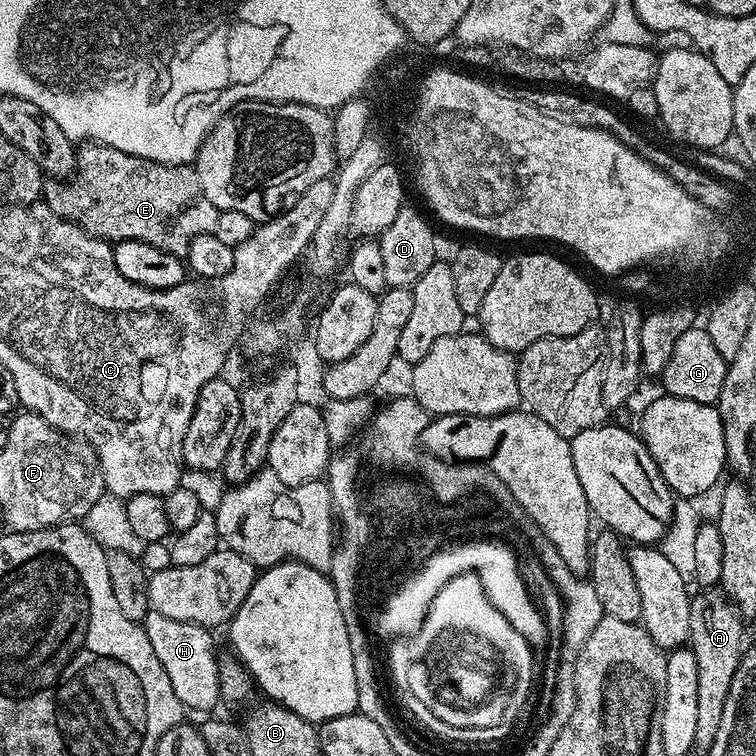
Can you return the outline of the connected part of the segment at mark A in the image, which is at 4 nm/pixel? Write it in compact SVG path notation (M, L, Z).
M719 587L705 588L697 591L697 593L692 596L692 601L690 602L688 644L694 658L698 661L698 724L695 727L695 747L701 753L707 754L714 742L714 734L718 734L718 722L722 722L722 706L726 706L726 694L730 694L730 682L734 682L734 674L740 665L740 658L746 651L743 624L745 621L735 604L724 595Z

